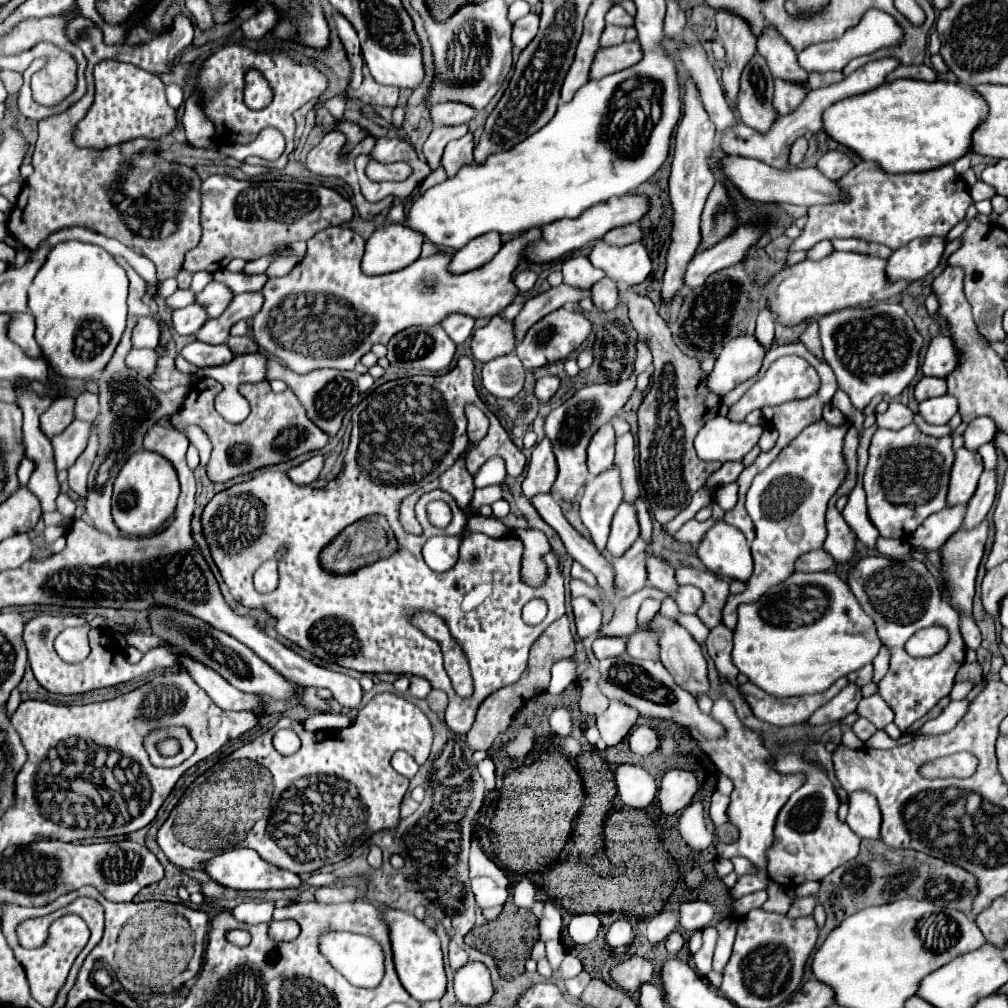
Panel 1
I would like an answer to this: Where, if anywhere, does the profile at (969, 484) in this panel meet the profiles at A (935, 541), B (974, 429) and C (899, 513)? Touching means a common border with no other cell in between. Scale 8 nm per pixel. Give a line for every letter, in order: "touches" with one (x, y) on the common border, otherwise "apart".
A: touches (955, 506)
B: touches (968, 449)
C: touches (949, 478)

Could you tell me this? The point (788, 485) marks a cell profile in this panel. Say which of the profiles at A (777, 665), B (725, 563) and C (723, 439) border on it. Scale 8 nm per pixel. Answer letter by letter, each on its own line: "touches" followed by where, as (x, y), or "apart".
A: touches (759, 598)
B: touches (752, 560)
C: apart

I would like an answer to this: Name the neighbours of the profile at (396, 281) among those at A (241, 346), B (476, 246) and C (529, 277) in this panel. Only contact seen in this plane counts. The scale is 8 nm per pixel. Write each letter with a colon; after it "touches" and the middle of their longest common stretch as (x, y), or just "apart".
A: touches (256, 342)
B: touches (473, 268)
C: touches (513, 284)

